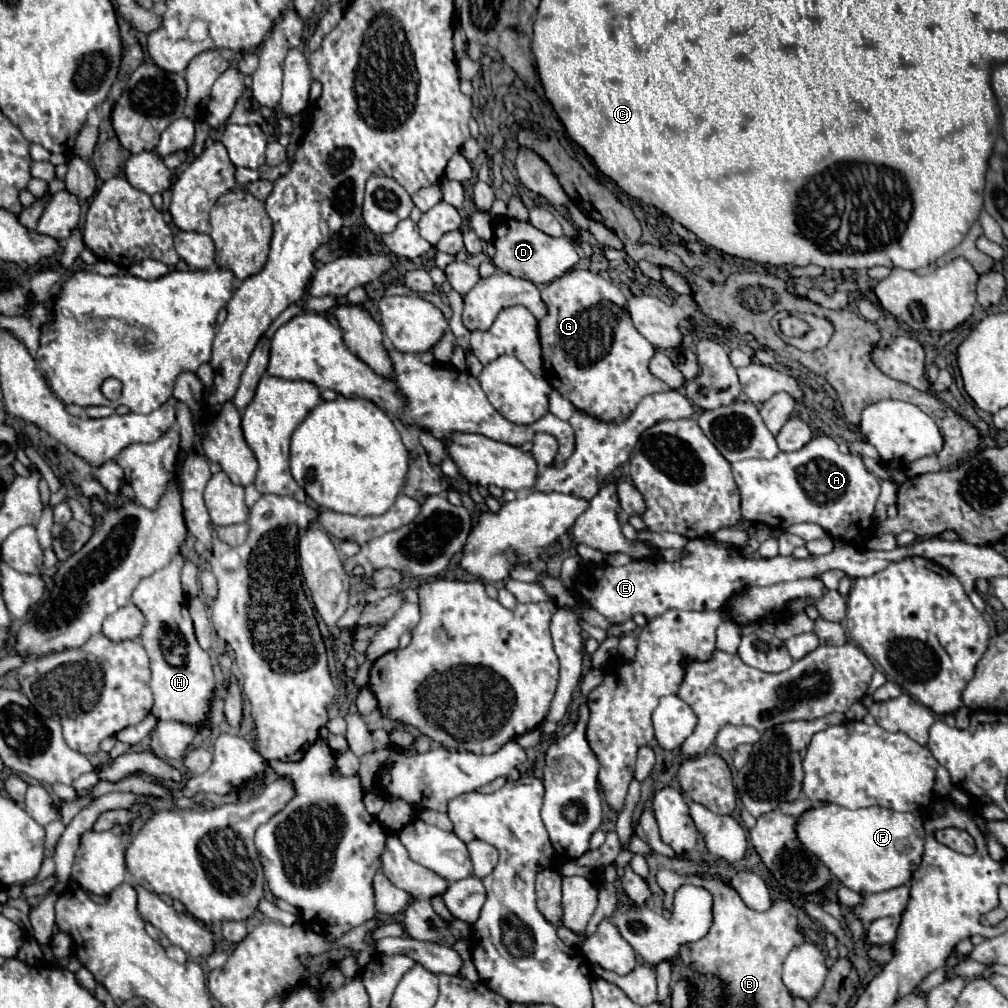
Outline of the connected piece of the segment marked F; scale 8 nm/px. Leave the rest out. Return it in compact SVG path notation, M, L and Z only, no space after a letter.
M825 804L807 810L797 824L797 836L839 878L839 882L859 894L885 892L911 880L923 856L923 818L913 812L893 812L871 806L847 810L837 804Z

